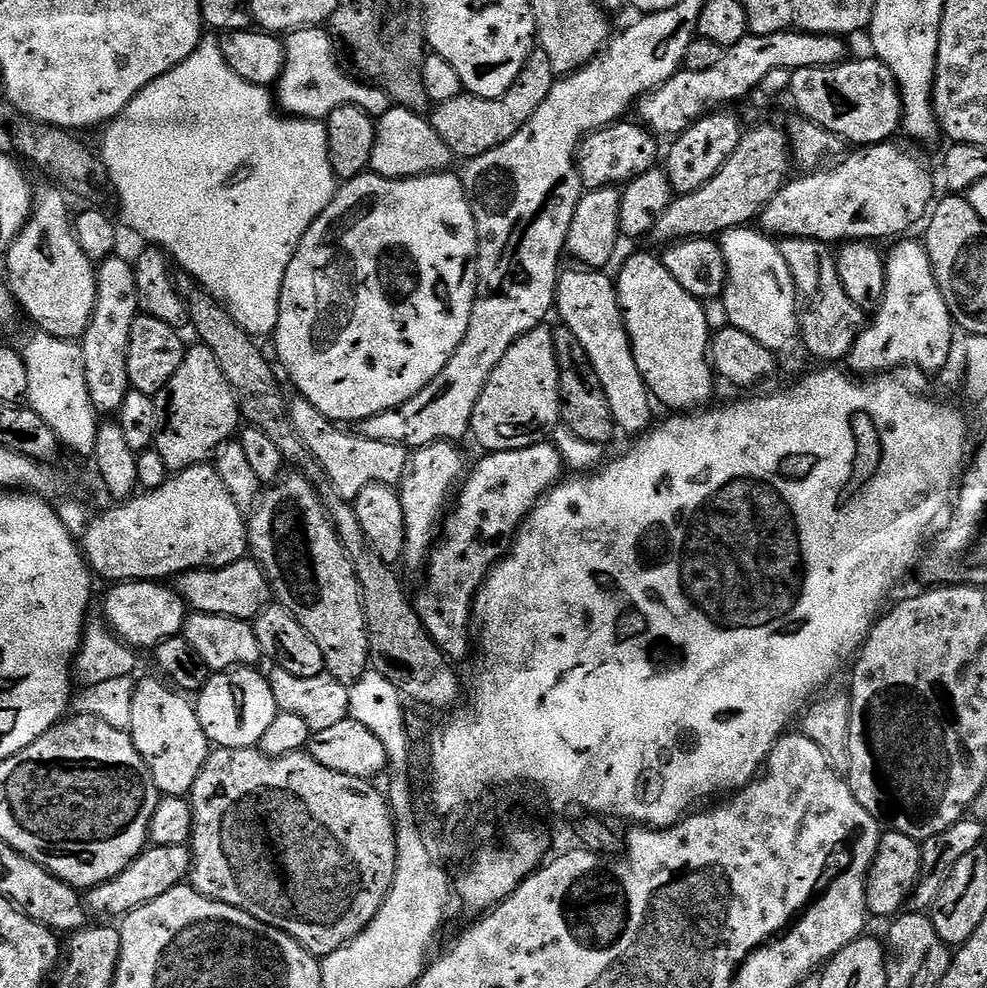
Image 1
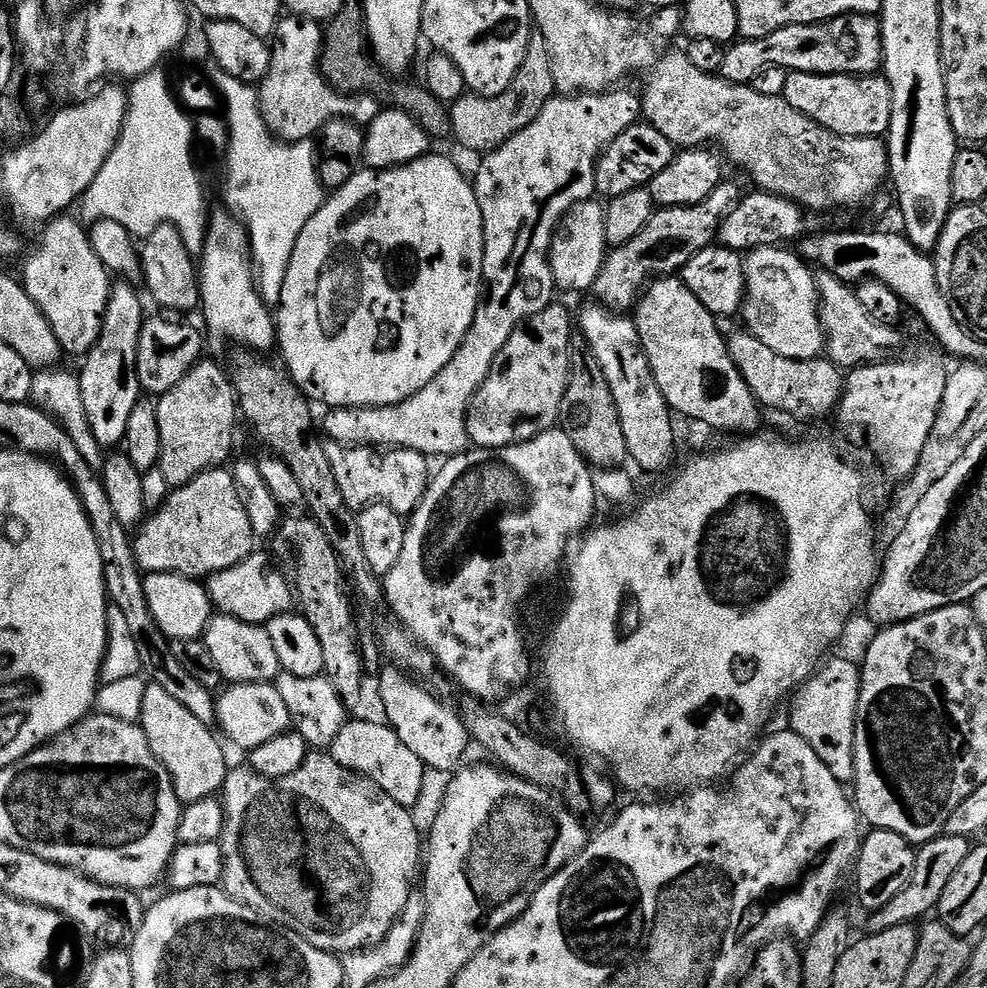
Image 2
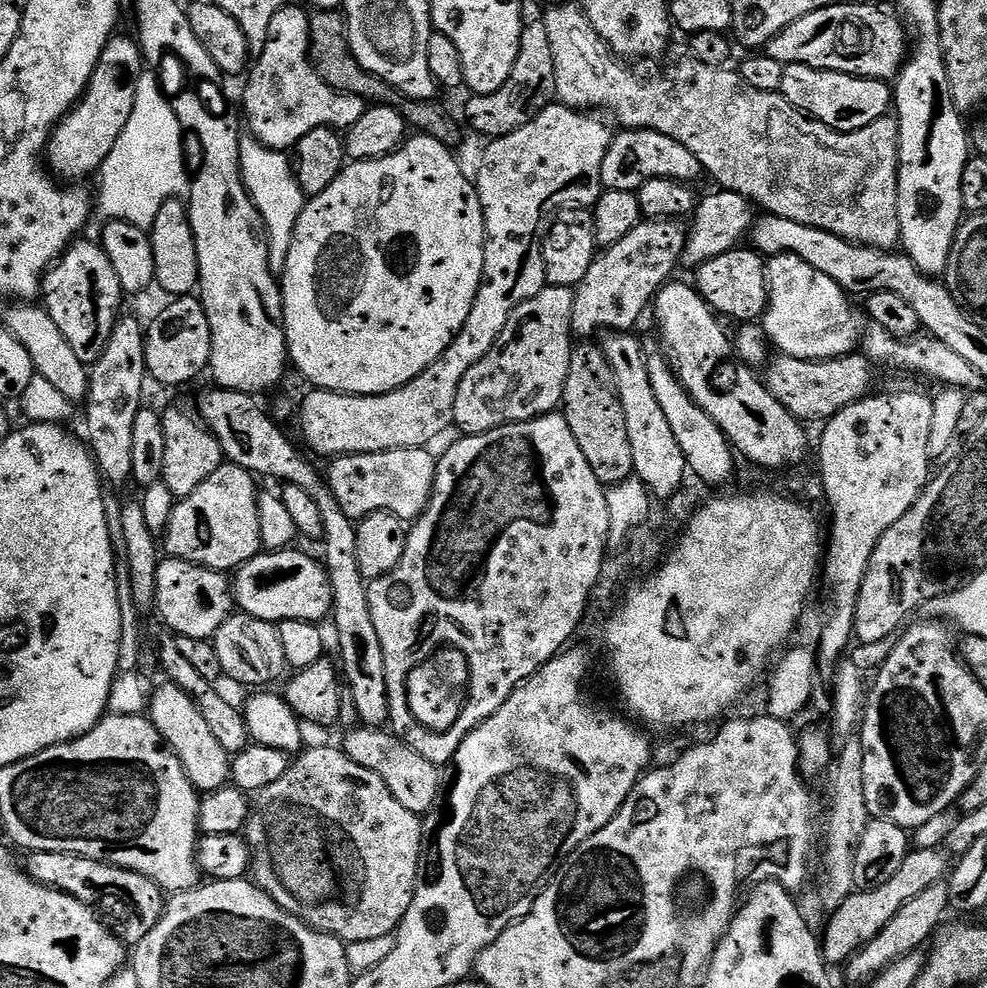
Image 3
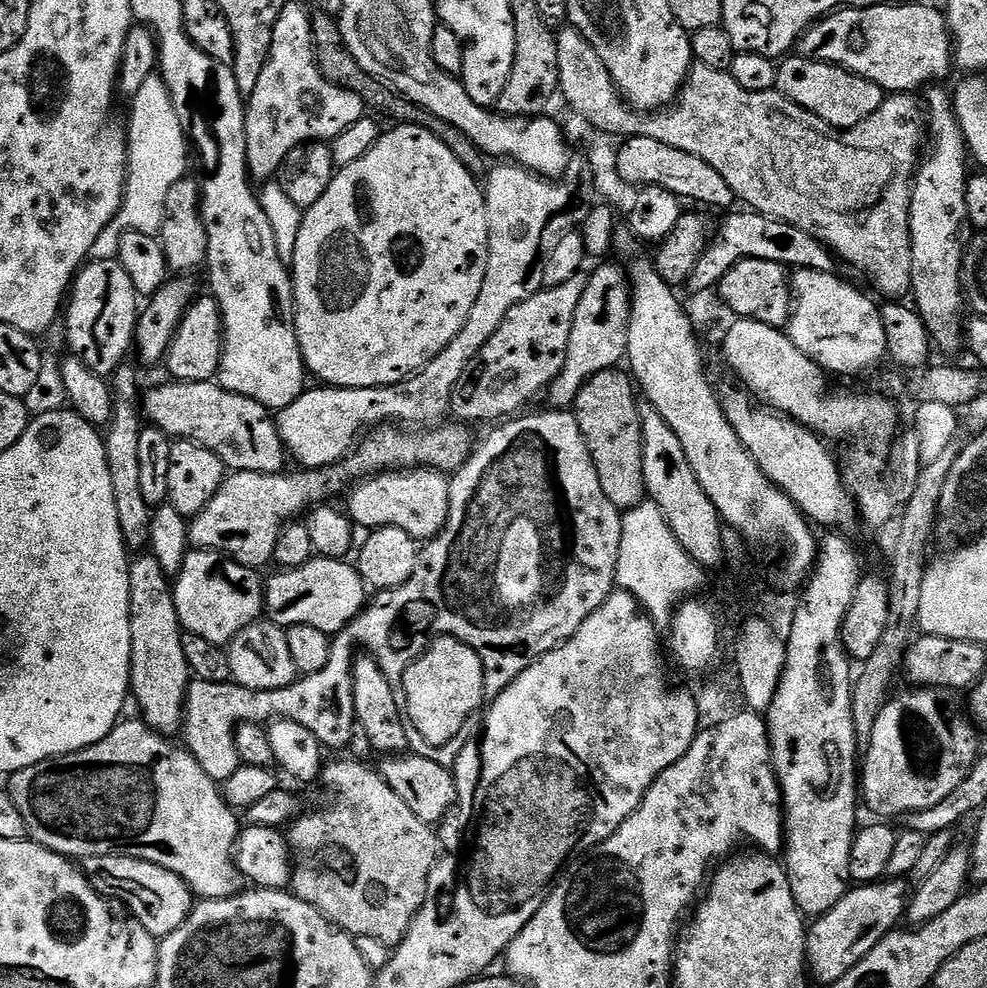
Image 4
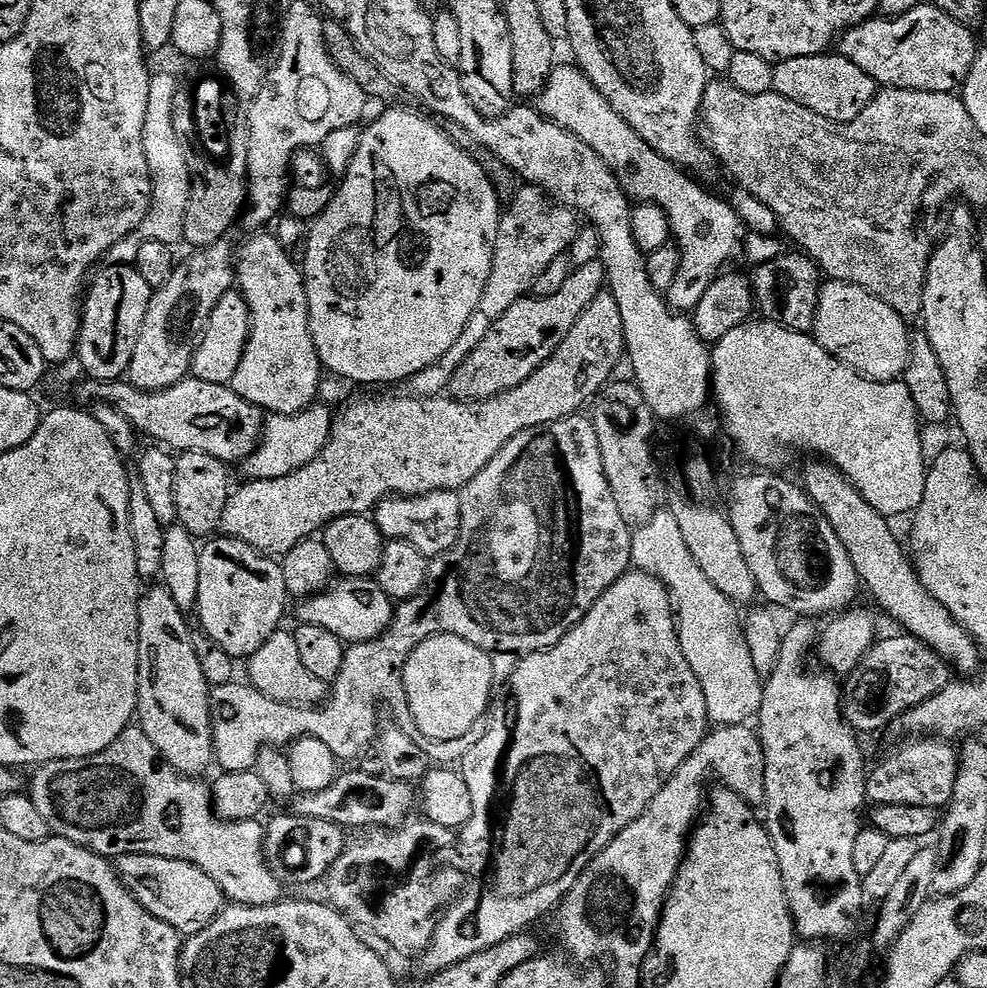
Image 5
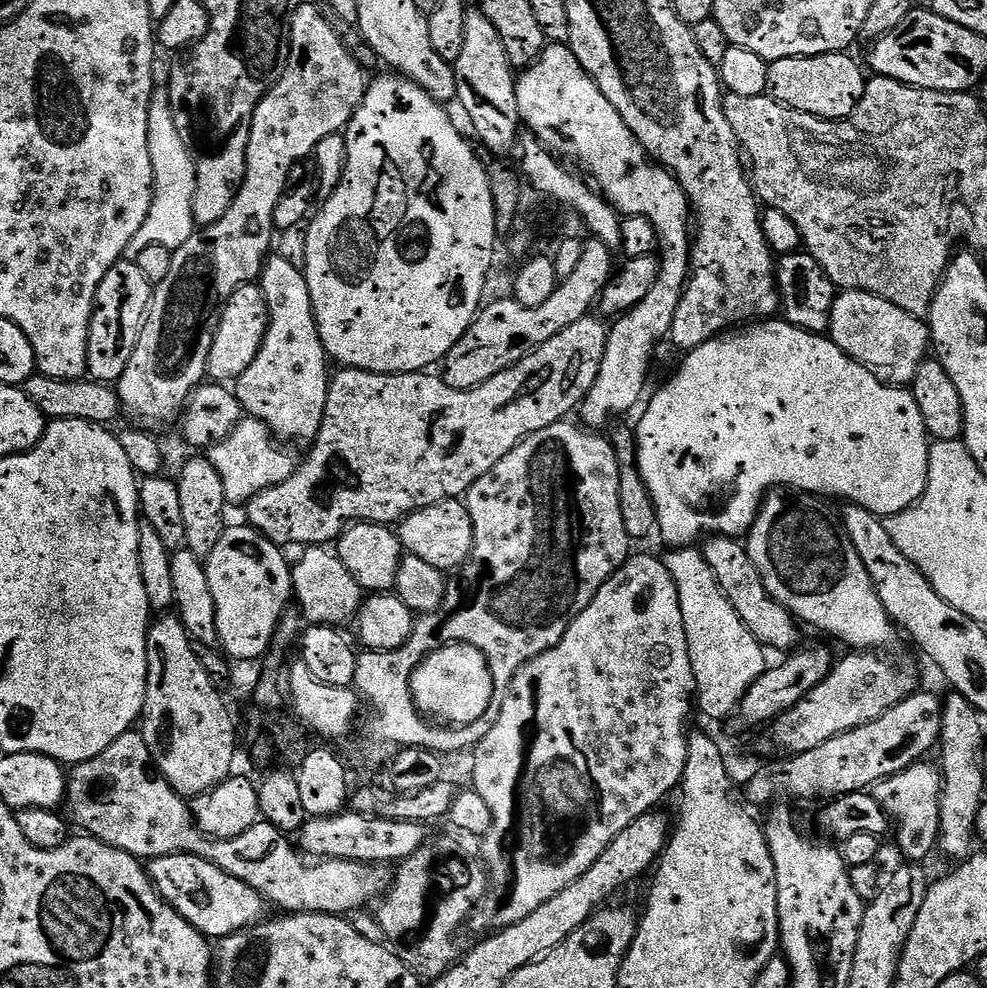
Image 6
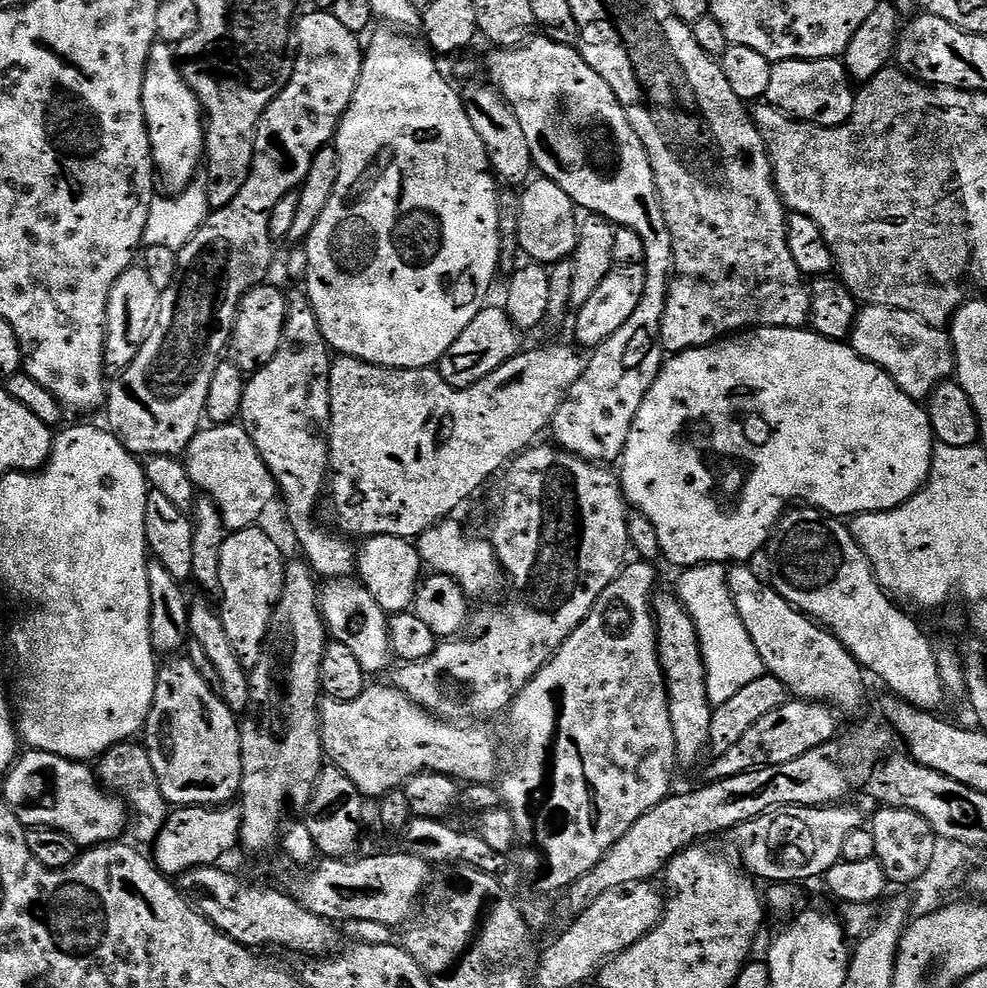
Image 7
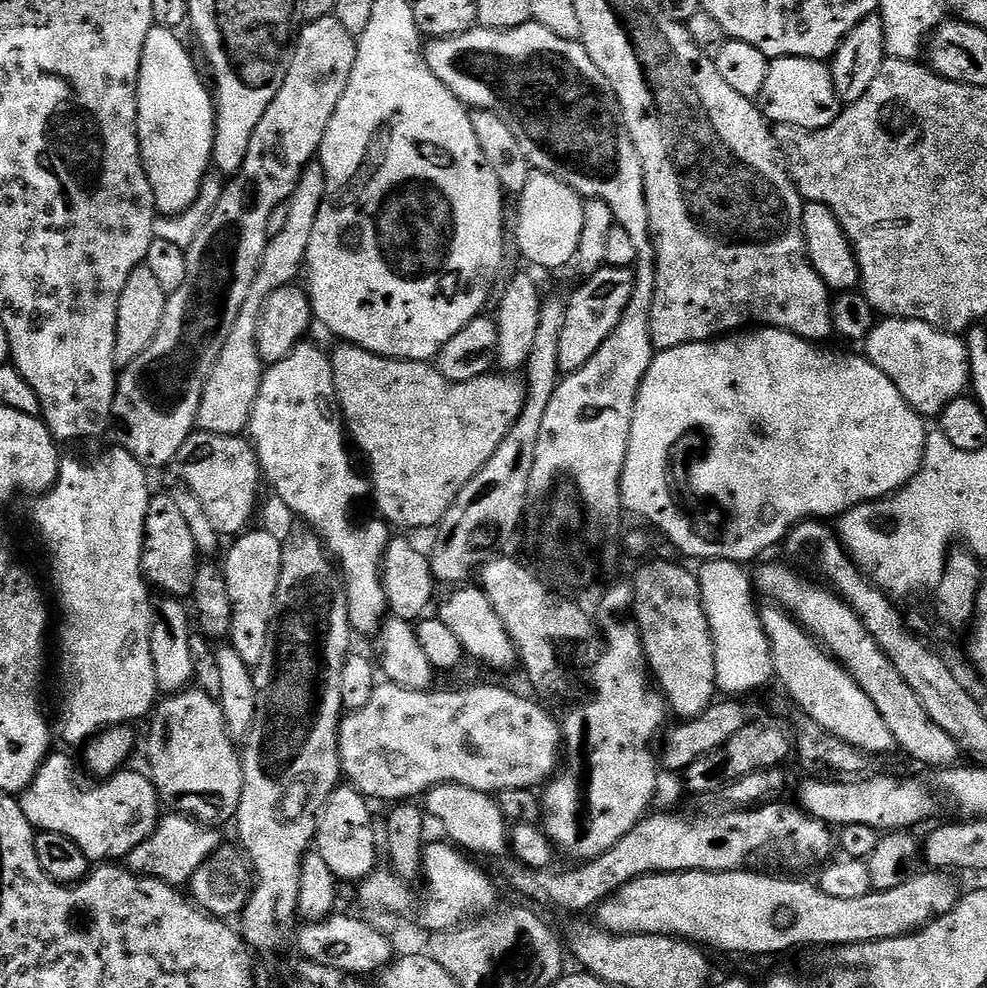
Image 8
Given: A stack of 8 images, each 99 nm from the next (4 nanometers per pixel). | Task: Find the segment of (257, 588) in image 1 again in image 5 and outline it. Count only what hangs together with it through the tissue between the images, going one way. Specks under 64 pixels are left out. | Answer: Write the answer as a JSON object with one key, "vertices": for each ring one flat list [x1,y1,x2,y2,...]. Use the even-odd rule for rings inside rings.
{"vertices":[[340,578,323,592,313,594,299,601,297,621,310,626,322,626,330,630,345,645,369,644,383,635,392,622,394,602,372,578]]}

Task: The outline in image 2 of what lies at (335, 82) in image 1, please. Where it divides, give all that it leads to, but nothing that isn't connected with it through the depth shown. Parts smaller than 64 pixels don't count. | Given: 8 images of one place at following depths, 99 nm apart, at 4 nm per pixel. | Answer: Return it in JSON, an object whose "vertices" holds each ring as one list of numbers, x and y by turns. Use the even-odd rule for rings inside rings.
{"vertices":[[284,14,276,24,270,68,258,85,258,95,264,124,278,140,312,140,323,124,339,116,367,126,382,111,382,105,375,96,349,96,324,81,320,72,321,43,322,28,317,21]]}

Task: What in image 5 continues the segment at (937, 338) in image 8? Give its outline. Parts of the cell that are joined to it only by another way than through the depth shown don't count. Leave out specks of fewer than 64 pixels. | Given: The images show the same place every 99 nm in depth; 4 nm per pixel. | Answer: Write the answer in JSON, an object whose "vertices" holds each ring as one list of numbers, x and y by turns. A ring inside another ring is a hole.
{"vertices":[[828,280,820,289,816,321,812,323,814,339,834,358,879,384,900,380,908,365,908,337,905,317,886,306,874,294,841,280]]}

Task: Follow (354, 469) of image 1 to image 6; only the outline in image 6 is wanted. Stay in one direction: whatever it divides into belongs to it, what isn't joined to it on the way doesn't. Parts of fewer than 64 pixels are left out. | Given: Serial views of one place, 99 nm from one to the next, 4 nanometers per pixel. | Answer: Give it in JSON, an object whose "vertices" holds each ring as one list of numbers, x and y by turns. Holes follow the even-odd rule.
{"vertices":[[463,499,443,500,434,506,426,506,417,512,411,512,398,524,401,549,407,555,422,558,429,566,448,574,463,568,472,555,474,526,470,522,468,505]]}

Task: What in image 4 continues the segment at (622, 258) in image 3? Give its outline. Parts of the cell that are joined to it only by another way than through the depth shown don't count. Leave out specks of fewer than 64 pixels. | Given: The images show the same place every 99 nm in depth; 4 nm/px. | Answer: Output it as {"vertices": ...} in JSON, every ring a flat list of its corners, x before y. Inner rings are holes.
{"vertices":[[609,262,597,263,597,268,590,272,588,285,582,294,582,302,578,302,578,310,574,310,574,326,570,330,570,346,568,357,564,363,564,369,554,378,554,382,546,390,546,397,553,409,568,410,573,407,586,382,594,378,594,374,606,372,617,367,619,360,623,361,628,355,628,331,630,330,630,318,632,317,632,289,627,271,616,264]]}

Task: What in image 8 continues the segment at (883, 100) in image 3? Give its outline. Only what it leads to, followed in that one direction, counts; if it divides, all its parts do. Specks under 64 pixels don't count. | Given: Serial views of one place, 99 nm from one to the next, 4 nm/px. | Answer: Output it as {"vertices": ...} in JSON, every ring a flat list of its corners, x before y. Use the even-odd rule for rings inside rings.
{"vertices":[[783,56,769,63,766,82,758,97,758,107,764,113,764,119,773,125,802,126,813,130,830,126,842,111,834,90,831,67,822,60,793,56]]}

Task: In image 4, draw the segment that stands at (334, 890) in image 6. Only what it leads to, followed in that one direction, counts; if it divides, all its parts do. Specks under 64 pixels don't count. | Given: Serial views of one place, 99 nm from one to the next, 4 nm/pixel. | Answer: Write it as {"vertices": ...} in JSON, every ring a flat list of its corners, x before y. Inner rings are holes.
{"vertices":[[139,719,124,720,113,728,109,736,102,738,102,742,98,742,94,746,84,748,81,752,74,754,55,756,53,760,38,762,34,766,23,768,21,772,12,773,10,777,12,801,16,803,17,810,20,811,20,815,24,817,27,827,30,829,31,839,69,858,77,858,76,856,80,856,79,858,136,856,139,860,149,860,181,876,197,897,206,900,221,900,239,896,241,892,245,891,246,877,240,872,234,853,242,833,242,820,240,824,239,818,236,817,239,815,222,795,221,785,212,780,210,774,206,774,206,770,202,770,202,766,192,757,192,753,188,751,187,747,181,746,179,743,177,743,178,745,172,743,176,742,161,736,159,732,149,728]]}

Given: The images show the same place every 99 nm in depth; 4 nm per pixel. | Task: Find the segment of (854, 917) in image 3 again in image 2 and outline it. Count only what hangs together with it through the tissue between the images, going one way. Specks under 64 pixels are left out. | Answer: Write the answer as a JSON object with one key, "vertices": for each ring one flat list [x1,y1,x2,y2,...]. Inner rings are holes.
{"vertices":[[941,834,923,845,916,854,912,881,902,890,898,890,898,894,894,894,894,898,884,908,873,911,869,915,872,917,868,920,867,931,869,933,881,932,890,926,919,921,919,916,927,917,942,898,942,890,946,890,950,878,954,878,954,870,958,870,958,866,966,862,969,851,970,840,966,836]]}

